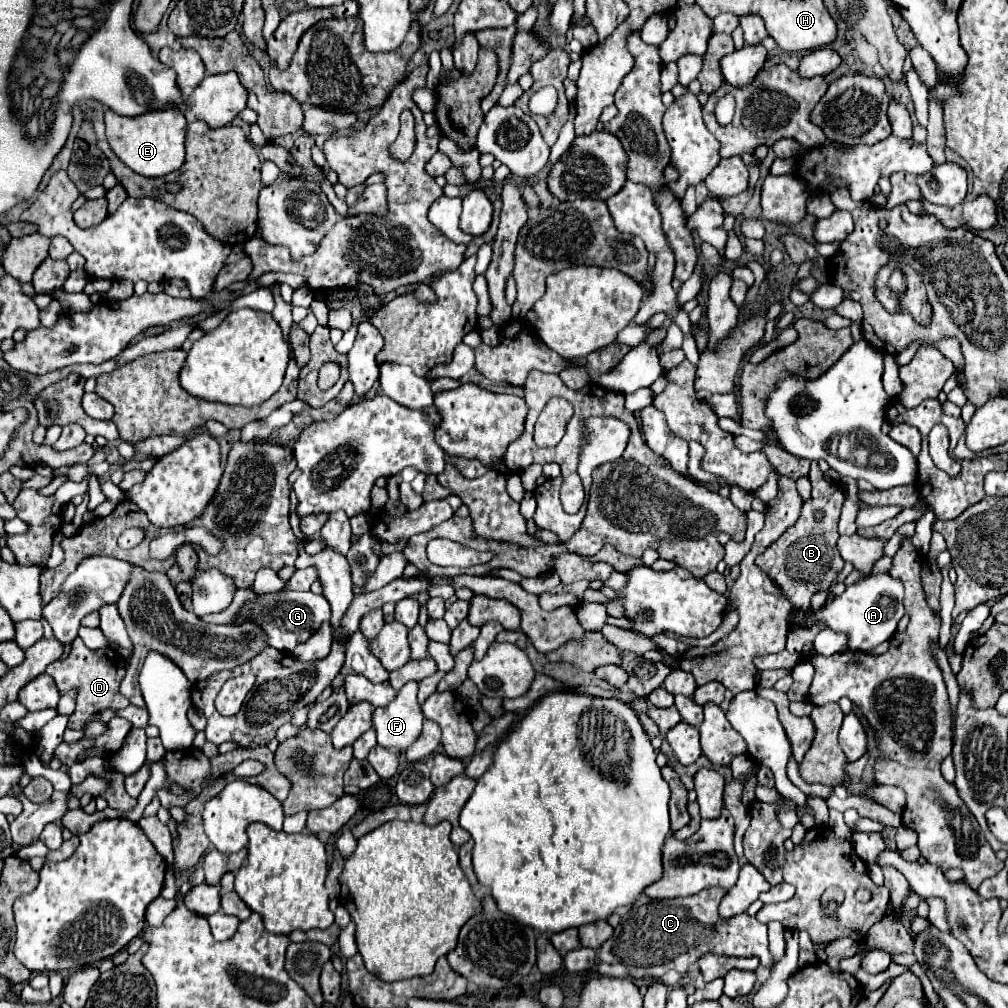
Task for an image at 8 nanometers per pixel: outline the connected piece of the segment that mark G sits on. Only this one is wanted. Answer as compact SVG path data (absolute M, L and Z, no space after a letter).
M282 590L272 594L258 594L254 600L248 600L240 608L231 623L244 624L246 620L258 620L258 626L262 628L268 646L278 648L280 652L292 652L300 642L306 642L324 620L330 620L330 604L322 594L314 592Z

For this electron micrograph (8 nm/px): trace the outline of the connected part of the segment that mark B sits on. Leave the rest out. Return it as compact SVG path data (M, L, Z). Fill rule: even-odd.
M812 462L808 478L812 482L812 498L804 502L798 522L788 528L764 554L756 558L756 564L774 578L774 582L782 588L782 594L800 610L810 606L810 598L816 590L828 590L830 584L836 580L836 574L844 566L844 560L840 558L840 552L836 548L836 540L840 536L840 508L846 500L844 488L840 482L828 482L818 468L818 462ZM814 510L824 510L822 522L814 520Z

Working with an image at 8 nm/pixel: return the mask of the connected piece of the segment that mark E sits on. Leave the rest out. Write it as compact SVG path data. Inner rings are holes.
M166 108L138 118L126 118L112 110L106 110L104 120L106 120L106 138L112 152L136 174L146 178L166 176L184 164L186 116L180 108Z

